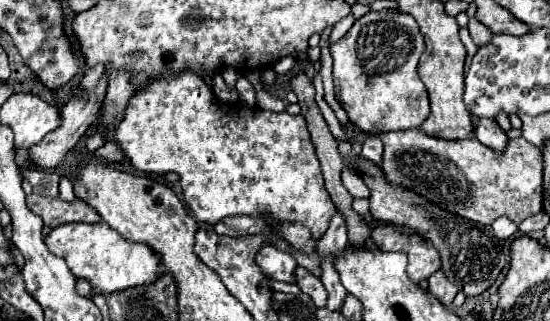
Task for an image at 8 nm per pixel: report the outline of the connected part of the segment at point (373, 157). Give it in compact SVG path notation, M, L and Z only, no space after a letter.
M369 136L363 144L361 156L375 162L375 164L381 164L383 162L383 142L377 136Z

